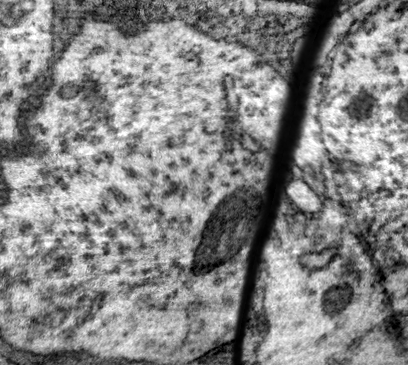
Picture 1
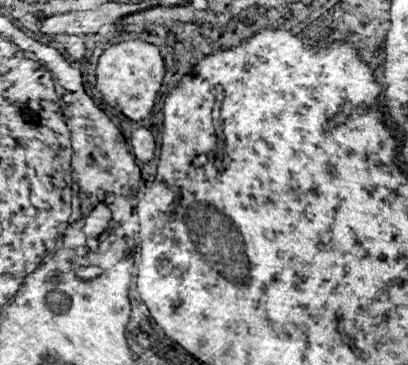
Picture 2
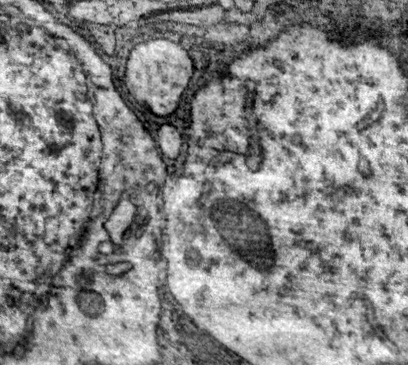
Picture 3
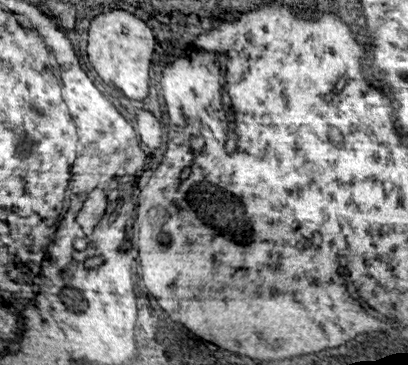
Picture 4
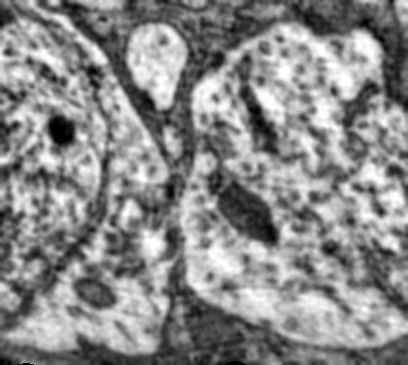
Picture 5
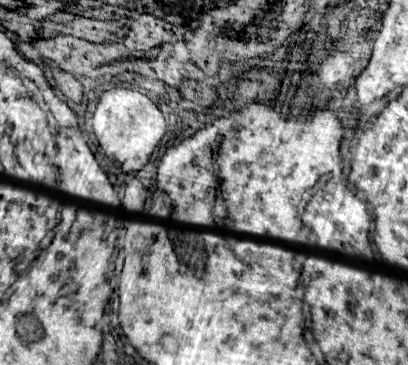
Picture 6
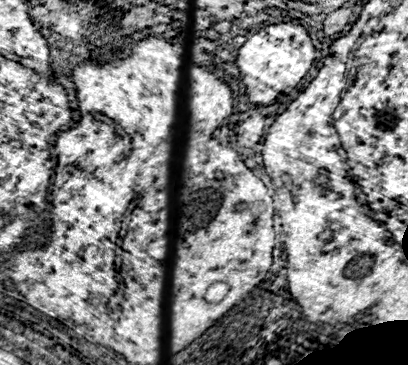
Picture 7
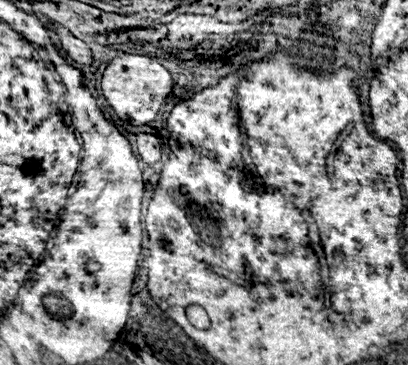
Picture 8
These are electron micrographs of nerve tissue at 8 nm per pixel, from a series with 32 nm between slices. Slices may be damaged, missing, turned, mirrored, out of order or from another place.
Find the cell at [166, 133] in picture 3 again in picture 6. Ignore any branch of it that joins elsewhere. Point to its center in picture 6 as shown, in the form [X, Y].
[135, 197]

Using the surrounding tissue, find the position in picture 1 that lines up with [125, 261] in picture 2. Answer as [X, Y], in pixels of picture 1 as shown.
[273, 244]

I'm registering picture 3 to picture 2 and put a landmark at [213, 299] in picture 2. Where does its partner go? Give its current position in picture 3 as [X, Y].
[240, 288]

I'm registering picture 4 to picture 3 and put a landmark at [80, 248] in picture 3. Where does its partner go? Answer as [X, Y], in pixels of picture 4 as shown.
[55, 245]

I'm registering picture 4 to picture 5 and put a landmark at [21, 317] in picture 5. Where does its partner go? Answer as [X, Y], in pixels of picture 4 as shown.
[16, 341]

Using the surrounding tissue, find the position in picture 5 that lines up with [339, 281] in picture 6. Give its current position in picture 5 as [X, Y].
[388, 227]

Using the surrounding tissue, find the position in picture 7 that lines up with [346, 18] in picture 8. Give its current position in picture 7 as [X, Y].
[72, 24]

